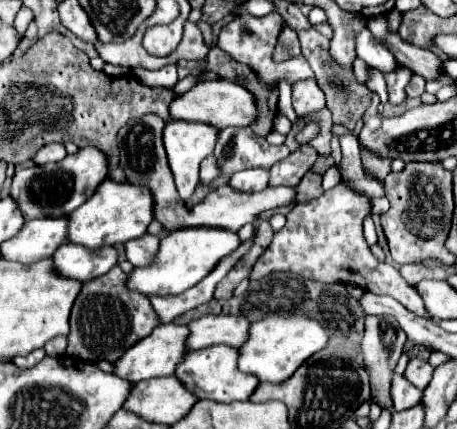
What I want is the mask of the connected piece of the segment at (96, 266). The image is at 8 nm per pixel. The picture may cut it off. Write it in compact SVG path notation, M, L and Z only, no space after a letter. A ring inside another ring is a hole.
M65 242L65 246L55 250L51 260L57 276L85 284L107 274L117 264L117 250L111 246L101 250L87 250L83 246Z

